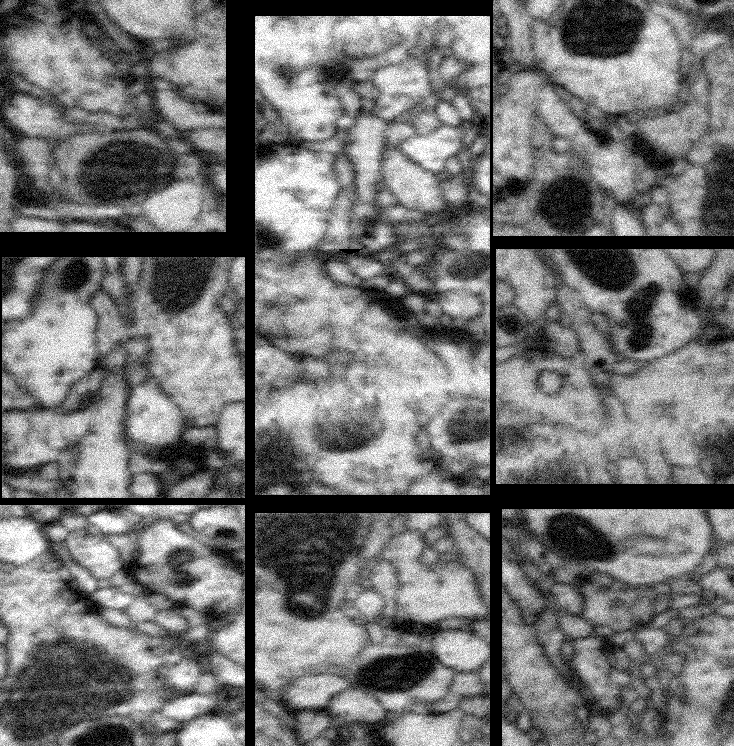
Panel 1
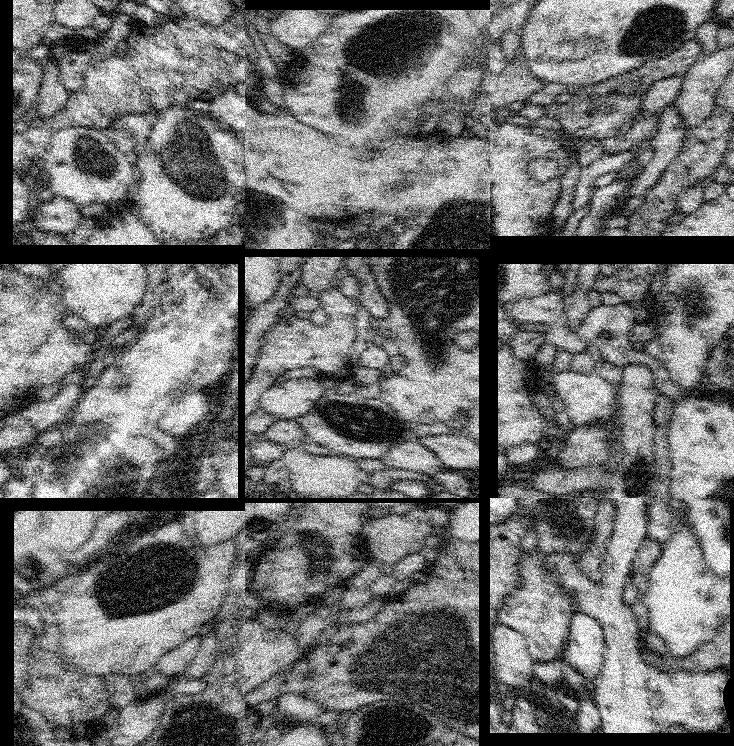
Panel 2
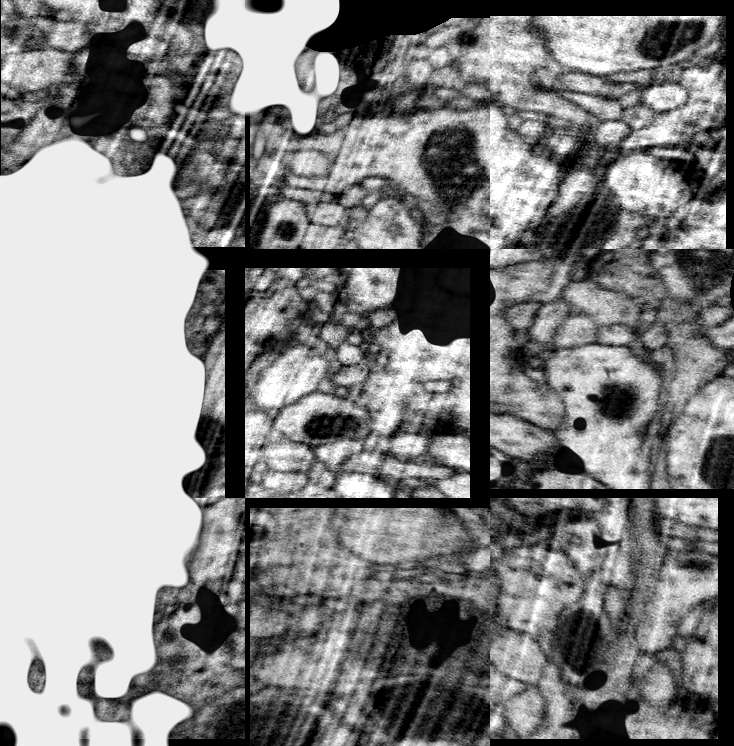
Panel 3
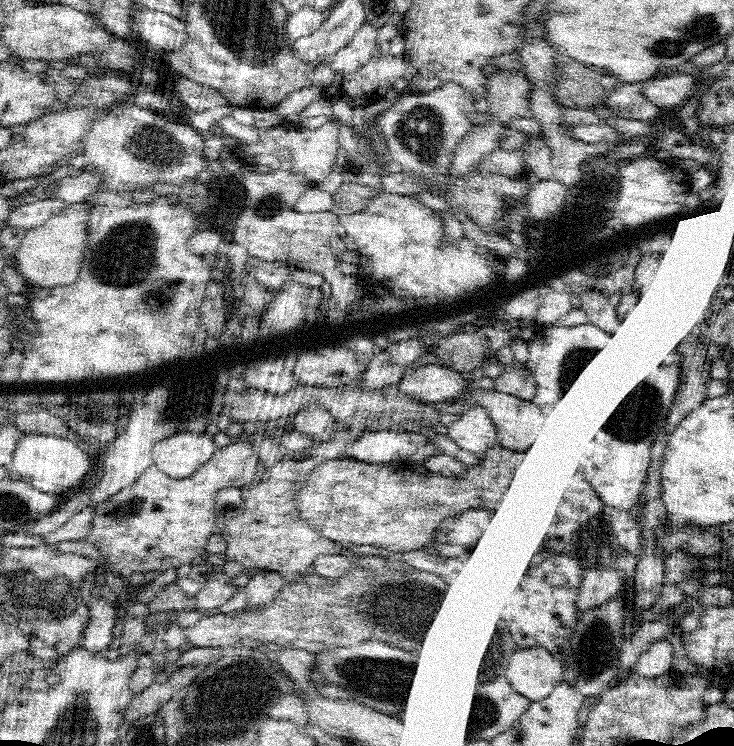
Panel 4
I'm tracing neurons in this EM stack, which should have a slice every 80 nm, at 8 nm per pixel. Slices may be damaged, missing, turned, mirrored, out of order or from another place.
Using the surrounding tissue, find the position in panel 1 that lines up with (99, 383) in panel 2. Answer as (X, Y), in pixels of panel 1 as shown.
(142, 92)

